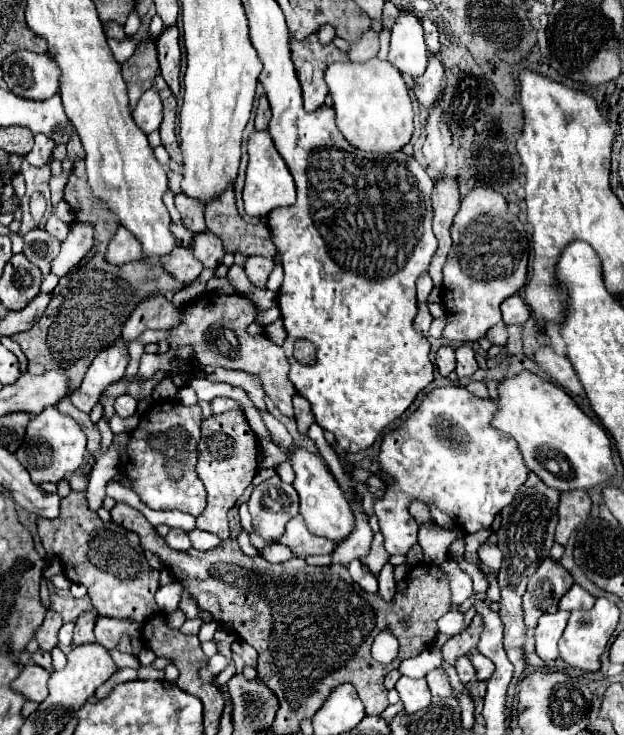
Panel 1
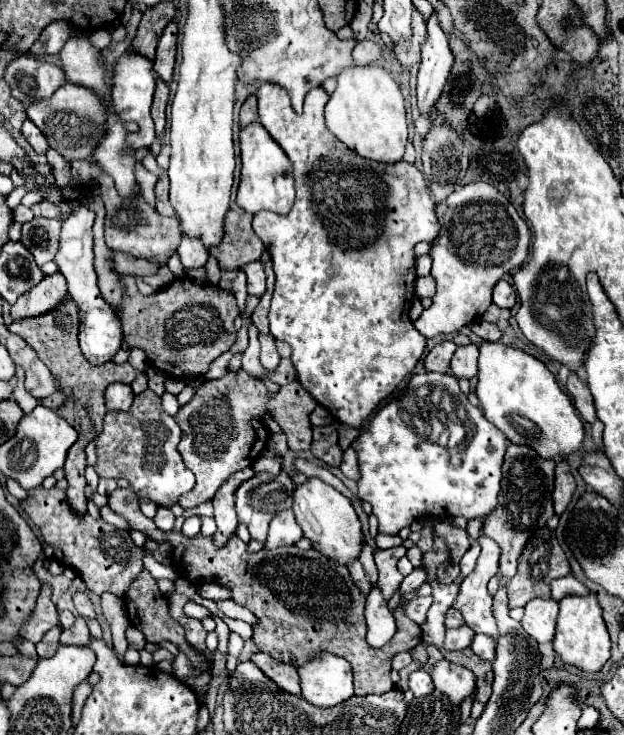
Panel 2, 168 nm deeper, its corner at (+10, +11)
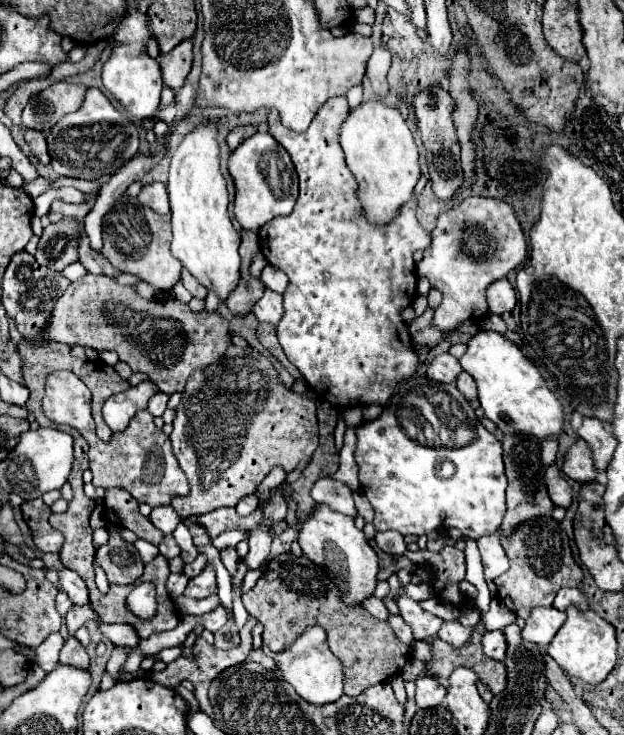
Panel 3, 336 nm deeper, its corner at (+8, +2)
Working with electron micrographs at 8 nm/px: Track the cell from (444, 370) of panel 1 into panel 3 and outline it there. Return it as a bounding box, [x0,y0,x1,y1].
[426,352,462,382]

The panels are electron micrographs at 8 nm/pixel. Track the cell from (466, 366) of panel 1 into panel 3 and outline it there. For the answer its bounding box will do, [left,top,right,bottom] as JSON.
[456,372,476,400]

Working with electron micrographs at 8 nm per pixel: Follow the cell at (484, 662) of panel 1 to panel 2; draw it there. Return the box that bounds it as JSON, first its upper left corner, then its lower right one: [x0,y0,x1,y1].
[472,633,496,661]

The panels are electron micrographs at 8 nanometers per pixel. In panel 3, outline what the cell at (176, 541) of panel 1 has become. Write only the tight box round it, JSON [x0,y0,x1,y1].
[150,506,180,534]

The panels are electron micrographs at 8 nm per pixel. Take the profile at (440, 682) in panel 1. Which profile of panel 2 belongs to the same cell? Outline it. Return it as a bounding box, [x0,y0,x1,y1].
[432,661,476,705]

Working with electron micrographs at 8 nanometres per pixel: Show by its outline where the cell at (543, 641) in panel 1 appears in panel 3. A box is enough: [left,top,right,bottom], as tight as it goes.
[522,608,566,646]

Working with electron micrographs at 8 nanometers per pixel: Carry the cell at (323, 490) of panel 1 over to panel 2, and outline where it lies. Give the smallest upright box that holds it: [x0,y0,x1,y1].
[294,477,364,565]

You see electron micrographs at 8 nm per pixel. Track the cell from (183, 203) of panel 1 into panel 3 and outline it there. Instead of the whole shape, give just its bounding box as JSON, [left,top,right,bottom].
[138,182,170,216]

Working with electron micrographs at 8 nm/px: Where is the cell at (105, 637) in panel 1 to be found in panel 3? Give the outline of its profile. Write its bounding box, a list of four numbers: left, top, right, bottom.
[60,570,88,606]

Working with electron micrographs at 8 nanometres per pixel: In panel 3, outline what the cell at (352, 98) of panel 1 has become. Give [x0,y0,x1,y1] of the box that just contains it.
[340,100,420,224]

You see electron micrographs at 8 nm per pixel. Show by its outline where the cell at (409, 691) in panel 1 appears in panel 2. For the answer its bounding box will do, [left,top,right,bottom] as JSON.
[408,669,434,697]

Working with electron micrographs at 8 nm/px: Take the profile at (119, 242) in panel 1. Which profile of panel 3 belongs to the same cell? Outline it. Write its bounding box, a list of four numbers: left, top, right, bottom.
[102,194,182,290]

